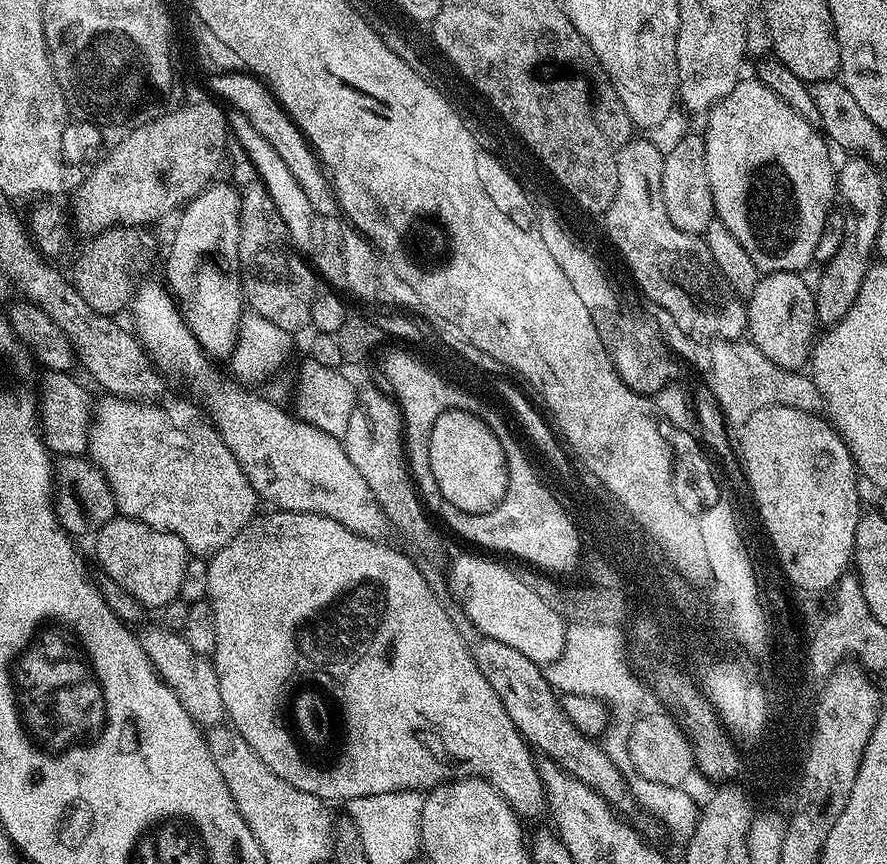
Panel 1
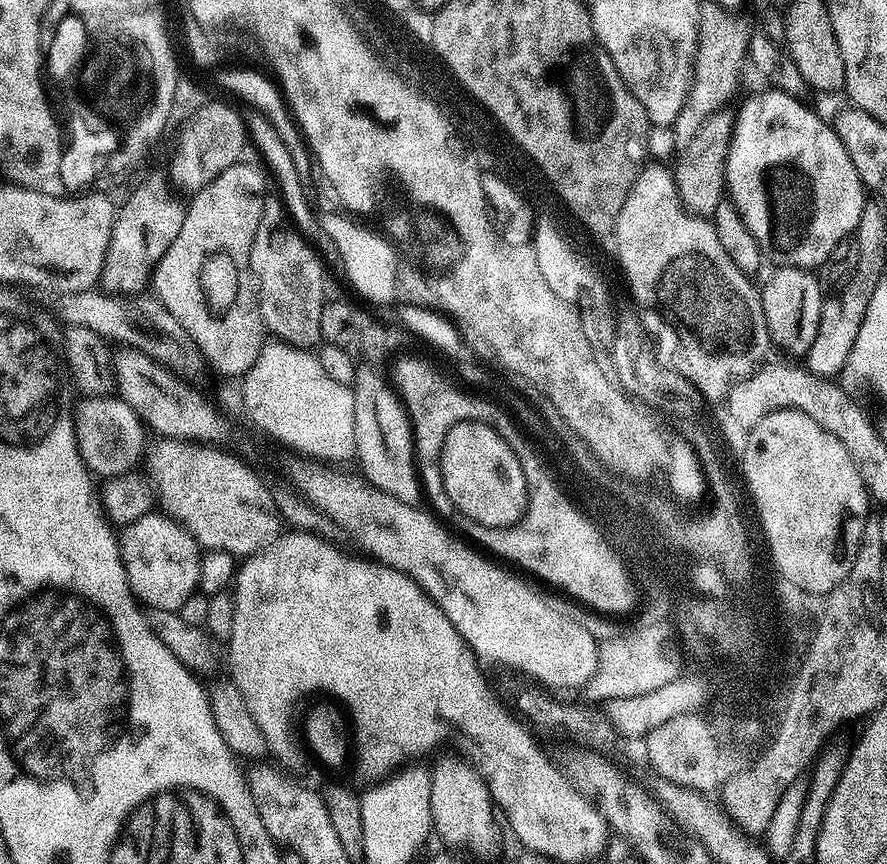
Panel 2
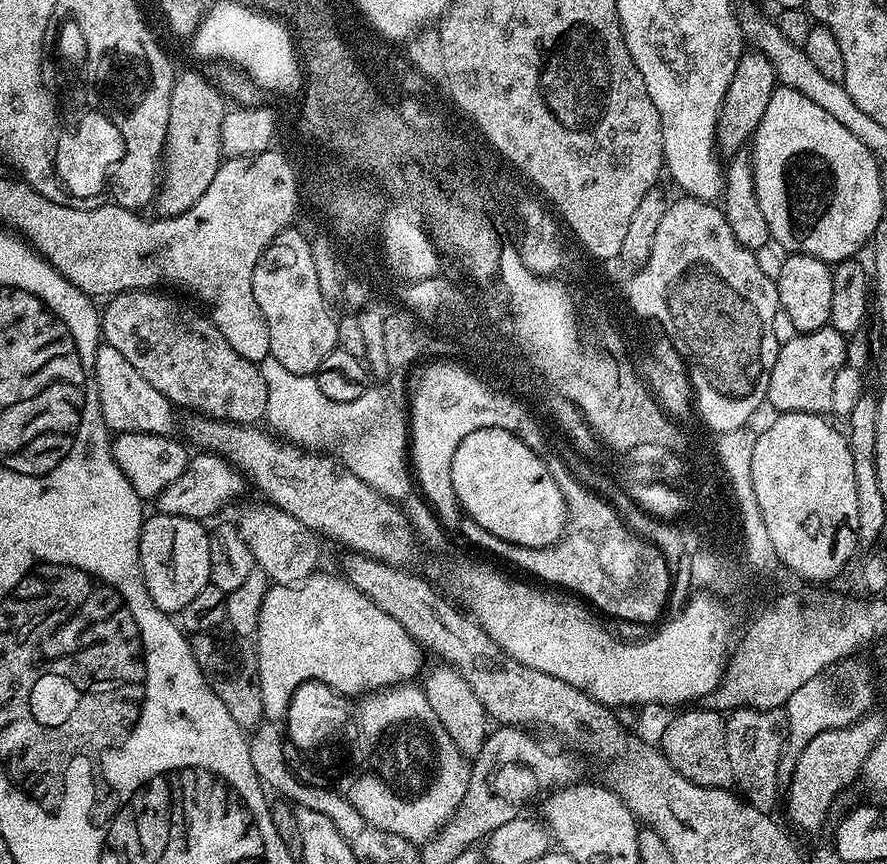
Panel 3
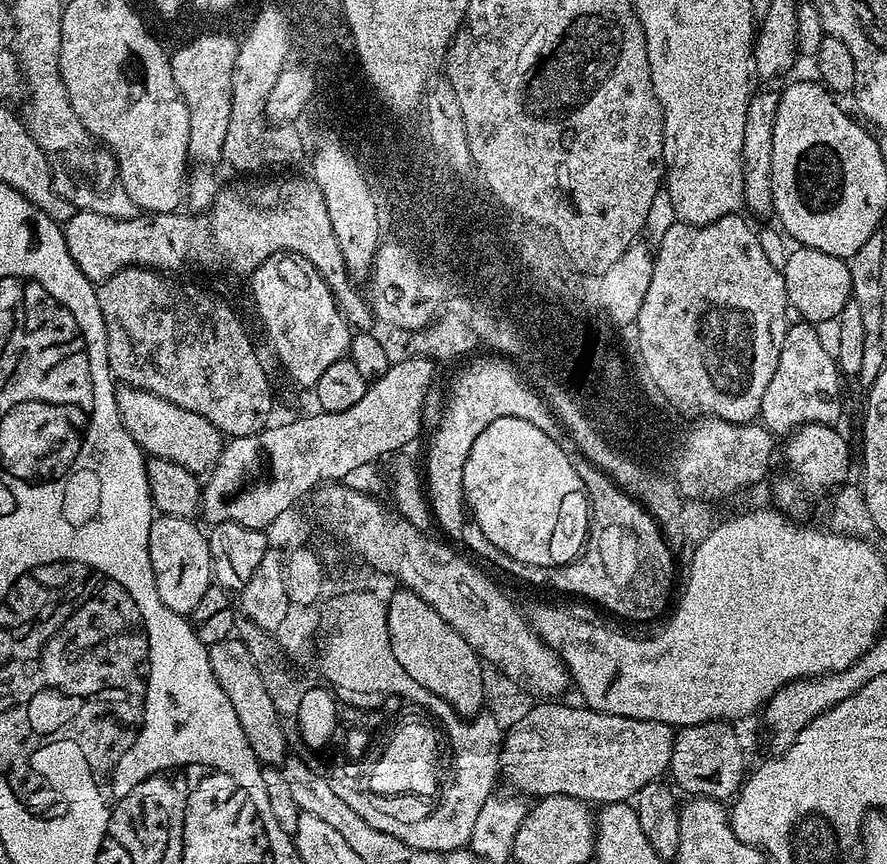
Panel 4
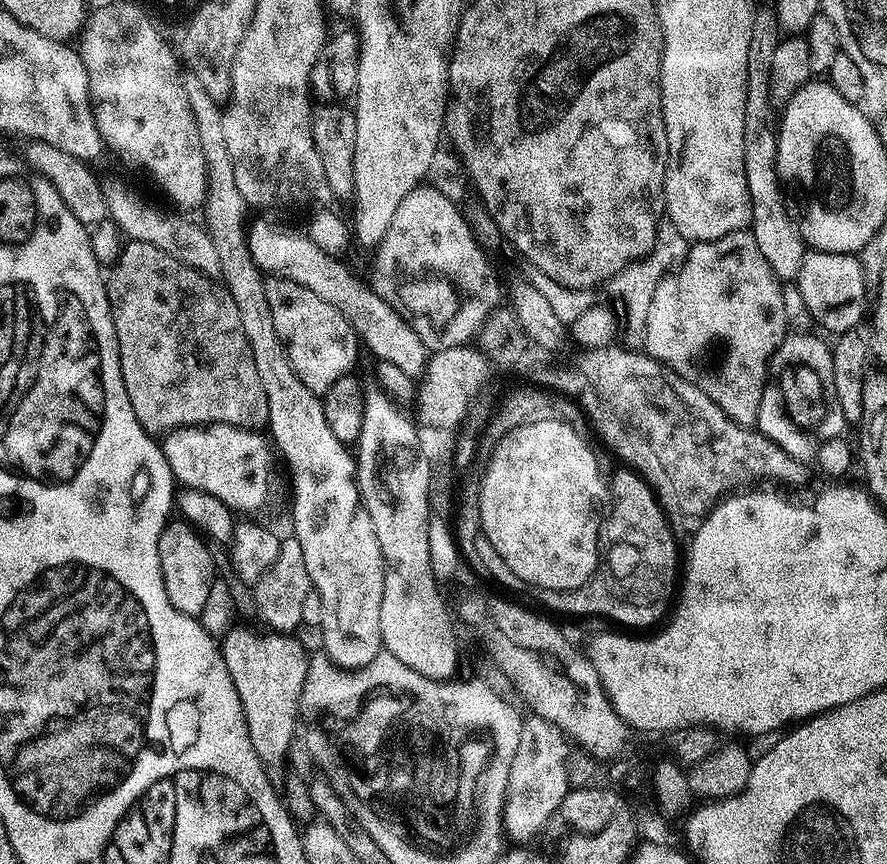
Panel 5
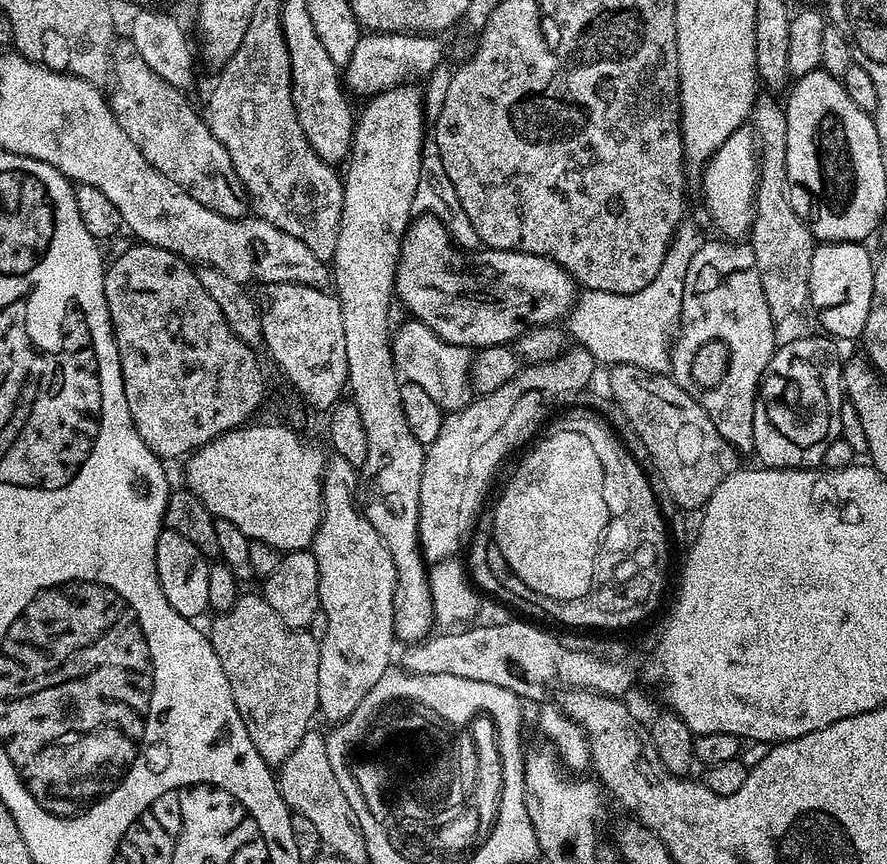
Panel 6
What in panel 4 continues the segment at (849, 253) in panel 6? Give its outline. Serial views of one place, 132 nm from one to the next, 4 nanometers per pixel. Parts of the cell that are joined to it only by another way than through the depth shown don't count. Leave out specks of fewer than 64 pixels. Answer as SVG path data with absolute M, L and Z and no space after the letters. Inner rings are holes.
M793 247L788 261L782 264L786 294L789 305L801 312L805 321L821 326L827 320L835 321L840 311L850 303L852 287L850 286L850 270L841 257L831 256L817 248Z

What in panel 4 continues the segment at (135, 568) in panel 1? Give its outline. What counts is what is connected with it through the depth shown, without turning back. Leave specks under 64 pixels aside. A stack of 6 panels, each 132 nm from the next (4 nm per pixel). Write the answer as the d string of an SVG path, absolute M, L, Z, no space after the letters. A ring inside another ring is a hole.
M157 515L150 526L150 562L154 570L154 582L158 586L158 598L179 616L187 617L198 606L202 594L213 587L212 556L205 533L195 528L192 520L177 516Z

